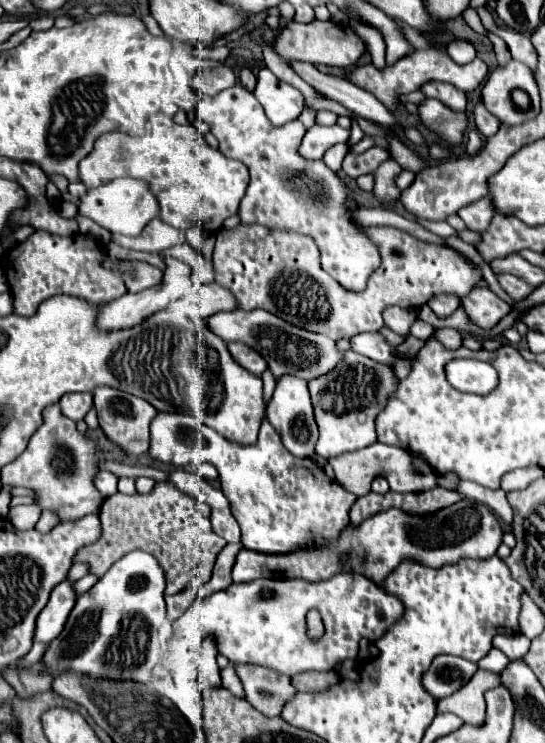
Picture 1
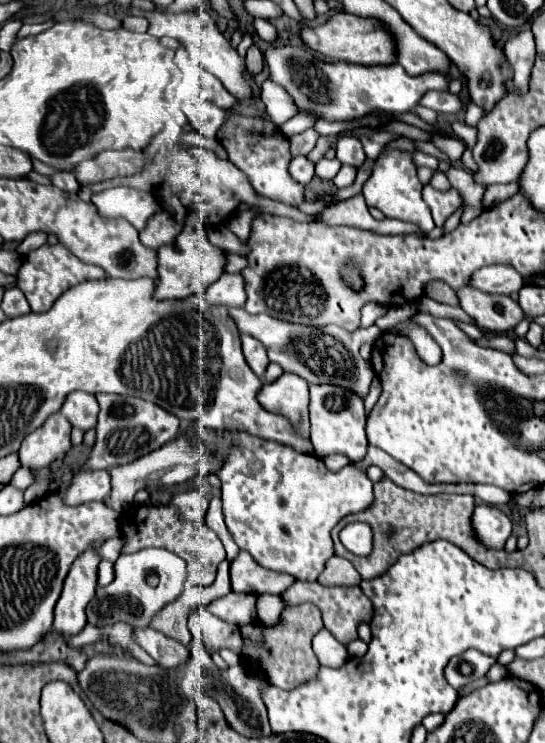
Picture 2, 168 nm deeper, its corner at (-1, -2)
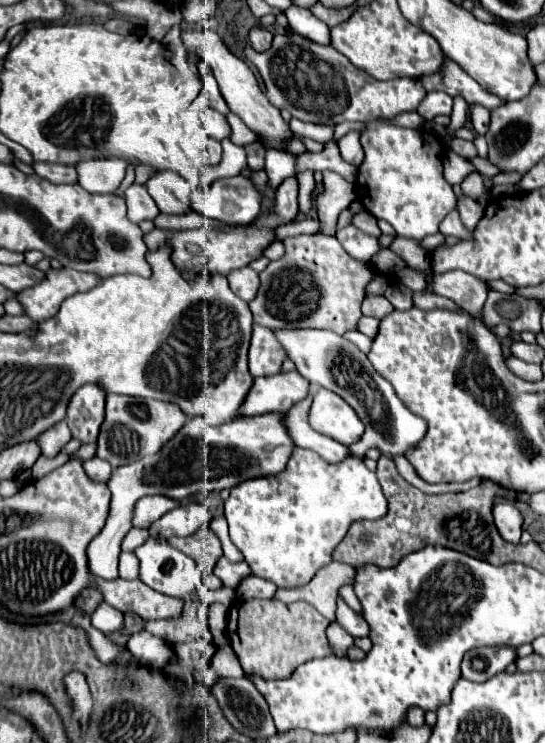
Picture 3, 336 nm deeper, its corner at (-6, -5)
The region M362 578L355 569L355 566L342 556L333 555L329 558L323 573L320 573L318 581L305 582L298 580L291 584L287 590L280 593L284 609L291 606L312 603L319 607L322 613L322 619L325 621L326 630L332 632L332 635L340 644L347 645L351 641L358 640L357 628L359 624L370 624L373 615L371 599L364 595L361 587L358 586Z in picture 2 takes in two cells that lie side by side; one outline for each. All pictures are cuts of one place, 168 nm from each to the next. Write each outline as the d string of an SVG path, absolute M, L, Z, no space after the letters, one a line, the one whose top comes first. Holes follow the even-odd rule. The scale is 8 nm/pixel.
M333 555L329 558L323 573L320 573L318 583L322 586L358 586L362 578L355 566L342 556Z
M298 580L291 584L287 590L280 593L284 609L291 606L312 603L319 607L322 613L322 619L325 621L326 630L332 632L332 635L340 644L347 645L351 641L358 640L357 628L359 624L370 624L373 615L371 599L364 595L359 586L322 586L318 581L305 582Z

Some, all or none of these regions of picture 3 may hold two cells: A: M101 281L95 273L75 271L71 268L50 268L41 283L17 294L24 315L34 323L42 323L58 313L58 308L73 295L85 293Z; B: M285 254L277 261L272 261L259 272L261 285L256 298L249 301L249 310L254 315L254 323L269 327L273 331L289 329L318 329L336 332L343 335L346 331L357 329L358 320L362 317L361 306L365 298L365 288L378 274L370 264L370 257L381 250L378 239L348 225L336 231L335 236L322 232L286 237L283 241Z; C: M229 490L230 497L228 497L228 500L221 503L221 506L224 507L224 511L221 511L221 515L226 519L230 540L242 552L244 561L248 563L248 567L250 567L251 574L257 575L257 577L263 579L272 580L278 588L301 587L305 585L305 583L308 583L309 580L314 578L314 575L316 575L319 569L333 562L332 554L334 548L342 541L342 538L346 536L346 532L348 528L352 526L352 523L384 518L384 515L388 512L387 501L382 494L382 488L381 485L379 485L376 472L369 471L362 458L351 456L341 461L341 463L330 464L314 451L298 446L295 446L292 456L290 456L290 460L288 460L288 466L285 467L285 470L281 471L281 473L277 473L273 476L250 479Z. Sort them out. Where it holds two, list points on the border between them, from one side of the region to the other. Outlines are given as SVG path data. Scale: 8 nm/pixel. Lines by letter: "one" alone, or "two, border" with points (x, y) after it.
A: one
B: two, border (335, 235), (341, 246), (351, 256), (368, 262)
C: one

